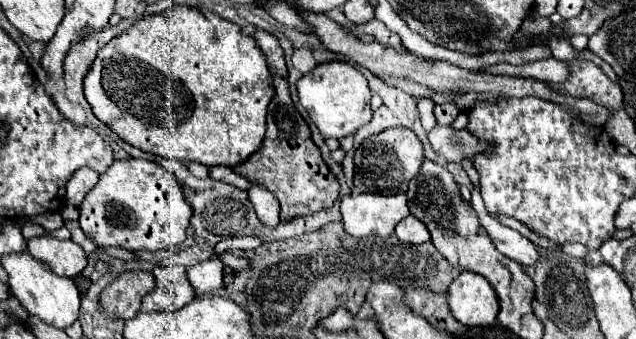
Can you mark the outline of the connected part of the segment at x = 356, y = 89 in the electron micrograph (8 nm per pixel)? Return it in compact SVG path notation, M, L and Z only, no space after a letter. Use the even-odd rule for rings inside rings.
M324 61L318 63L308 75L304 75L298 83L298 97L302 107L308 111L310 119L318 127L324 139L334 137L342 139L354 135L362 125L372 119L370 109L370 89L364 75L346 61Z

